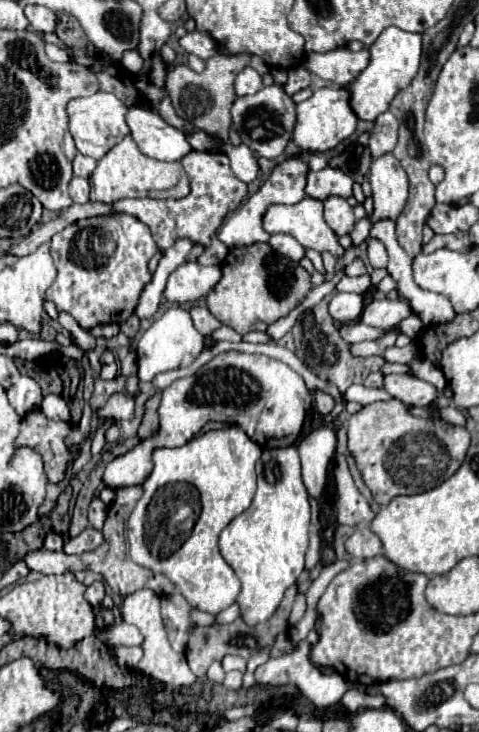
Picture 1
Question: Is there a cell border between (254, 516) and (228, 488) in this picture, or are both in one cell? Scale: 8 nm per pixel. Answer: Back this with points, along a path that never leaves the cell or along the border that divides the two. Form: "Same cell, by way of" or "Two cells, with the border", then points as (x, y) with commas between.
Two cells, with the border (230, 565), (220, 552), (219, 537), (222, 530), (236, 516), (239, 516), (250, 507), (257, 490), (255, 465), (262, 457), (263, 449)

